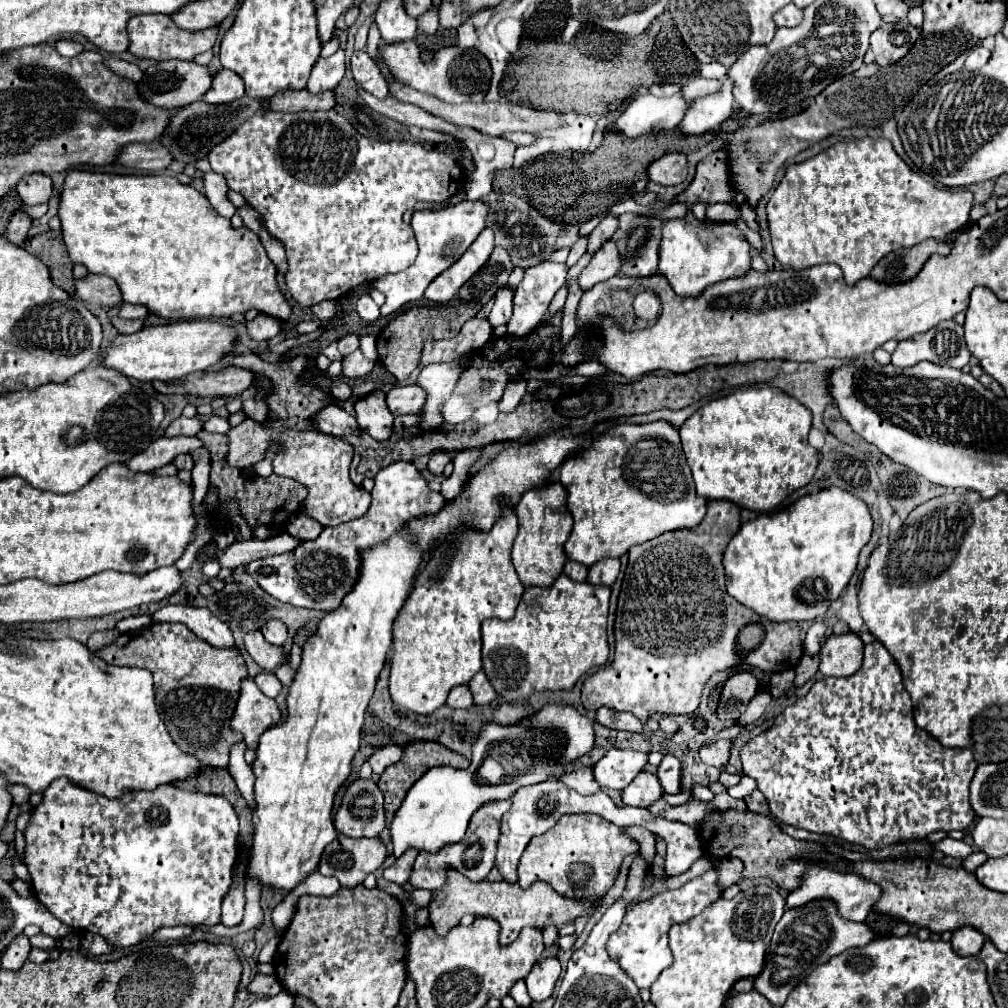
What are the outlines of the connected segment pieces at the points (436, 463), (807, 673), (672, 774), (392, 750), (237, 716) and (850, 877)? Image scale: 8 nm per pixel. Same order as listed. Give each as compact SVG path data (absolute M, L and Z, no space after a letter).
M437 452L437 454L431 456L431 460L429 460L429 464L427 464L427 470L429 470L433 476L439 476L439 474L443 472L443 468L445 468L447 462L449 462L449 454L447 454L447 452Z
M803 656L795 668L795 686L803 686L819 668L819 656Z
M671 754L663 758L659 764L659 782L663 784L667 794L679 794L681 792L681 774L683 774L683 762Z
M385 746L369 758L369 764L371 764L375 774L381 774L381 772L385 772L387 766L395 764L401 758L401 754L403 754L403 750L399 746Z
M251 676L243 678L239 700L235 706L235 712L231 716L231 728L235 732L241 732L247 746L251 750L257 748L259 738L265 730L275 726L281 720L281 712L275 704L275 700L267 698Z
M807 868L803 872L803 878L801 878L801 884L799 888L795 888L793 892L787 894L787 908L793 908L793 906L799 906L799 904L807 904L807 900L817 900L817 898L829 898L829 900L835 900L835 904L839 906L839 912L843 912L843 916L847 916L849 920L859 920L863 922L871 912L873 912L873 906L879 902L883 890L879 884L855 874L855 872L837 872L837 870L831 870L831 868Z

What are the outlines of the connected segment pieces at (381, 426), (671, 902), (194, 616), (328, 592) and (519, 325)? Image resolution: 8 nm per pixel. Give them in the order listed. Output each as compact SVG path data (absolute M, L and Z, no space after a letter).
M375 390L355 400L355 418L361 430L375 440L387 440L393 428L393 416L383 400L383 392Z
M705 852L703 858L711 864L711 868L707 870L709 876L705 874L705 876L693 878L677 890L657 894L643 902L633 902L625 912L621 928L615 934L611 934L607 940L607 952L609 952L611 960L615 960L625 972L629 972L639 988L649 988L659 978L659 974L665 968L669 968L669 964L673 962L673 954L669 948L671 926L679 924L679 922L687 922L687 920L691 920L691 916L699 916L705 908L709 908L723 894L719 882L713 878L713 872L717 870L721 860L711 856L709 852Z
M163 606L153 616L153 622L183 622L199 638L213 646L235 646L231 630L225 622L209 612L209 608L199 606Z
M395 462L375 476L375 488L371 490L371 506L365 516L335 528L323 528L317 540L303 542L299 550L283 556L269 556L253 560L245 566L245 572L273 598L299 608L311 608L329 612L339 606L341 598L353 588L359 572L359 550L371 548L377 542L391 538L401 526L421 514L435 514L443 506L445 498L439 492L427 488L427 482L413 466L413 462Z
M543 262L525 270L523 280L515 288L513 314L507 322L511 336L523 336L541 324L553 296L565 284L567 270L567 264L555 262Z

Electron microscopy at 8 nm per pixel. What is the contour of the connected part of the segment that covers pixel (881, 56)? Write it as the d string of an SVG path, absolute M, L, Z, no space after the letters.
M907 22L883 24L879 30L871 34L871 50L875 54L875 62L879 66L889 66L899 62L913 48L919 36L921 30Z

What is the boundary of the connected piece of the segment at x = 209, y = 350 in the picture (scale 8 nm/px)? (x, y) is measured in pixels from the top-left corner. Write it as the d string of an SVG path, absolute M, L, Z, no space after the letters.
M183 320L163 326L147 326L135 334L117 334L99 360L99 366L117 370L127 378L141 382L171 382L217 364L221 356L233 348L233 342L233 328L209 320Z

